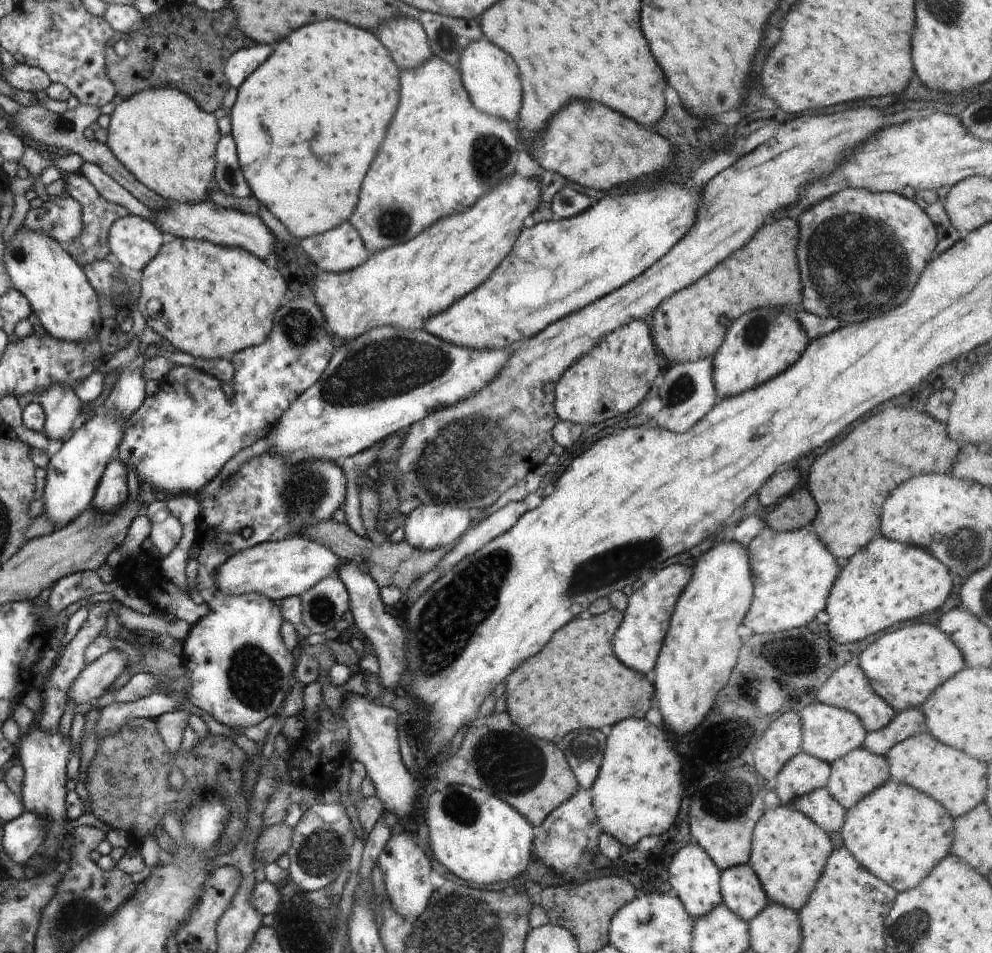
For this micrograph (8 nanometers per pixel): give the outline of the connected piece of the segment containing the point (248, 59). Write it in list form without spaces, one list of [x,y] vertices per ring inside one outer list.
[[[254,45],[237,50],[224,64],[224,76],[228,86],[238,88],[261,64],[264,64],[274,49],[274,45]]]

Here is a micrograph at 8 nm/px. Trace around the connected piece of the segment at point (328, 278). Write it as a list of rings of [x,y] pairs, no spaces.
[[[517,170],[508,176],[502,184],[498,184],[492,192],[482,196],[472,208],[460,214],[452,214],[448,218],[438,220],[428,226],[416,238],[392,245],[386,250],[371,253],[370,258],[348,272],[319,271],[314,281],[314,301],[324,316],[326,332],[344,344],[348,340],[357,340],[368,330],[380,326],[396,326],[402,330],[423,330],[424,320],[430,316],[438,316],[448,310],[457,300],[470,294],[484,284],[492,271],[510,254],[516,238],[524,227],[524,220],[536,210],[540,202],[540,184],[538,180]]]

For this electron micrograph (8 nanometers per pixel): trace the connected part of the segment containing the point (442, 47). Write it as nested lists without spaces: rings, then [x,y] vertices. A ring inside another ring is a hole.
[[[422,11],[418,21],[424,28],[434,55],[458,68],[460,53],[483,37],[478,19],[461,19]]]

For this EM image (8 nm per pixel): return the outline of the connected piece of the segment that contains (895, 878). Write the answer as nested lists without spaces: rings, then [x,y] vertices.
[[[888,780],[870,792],[854,808],[845,811],[845,819],[839,830],[846,847],[852,856],[876,878],[896,890],[897,893],[916,888],[941,860],[950,855],[954,838],[955,819],[931,796],[920,792],[907,784]]]

